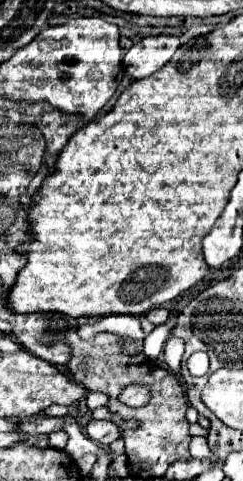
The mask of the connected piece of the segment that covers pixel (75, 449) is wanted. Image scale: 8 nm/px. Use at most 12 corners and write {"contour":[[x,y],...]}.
{"contour":[[75,421],[64,451],[71,459],[89,455],[111,457],[111,451],[85,437]]}

